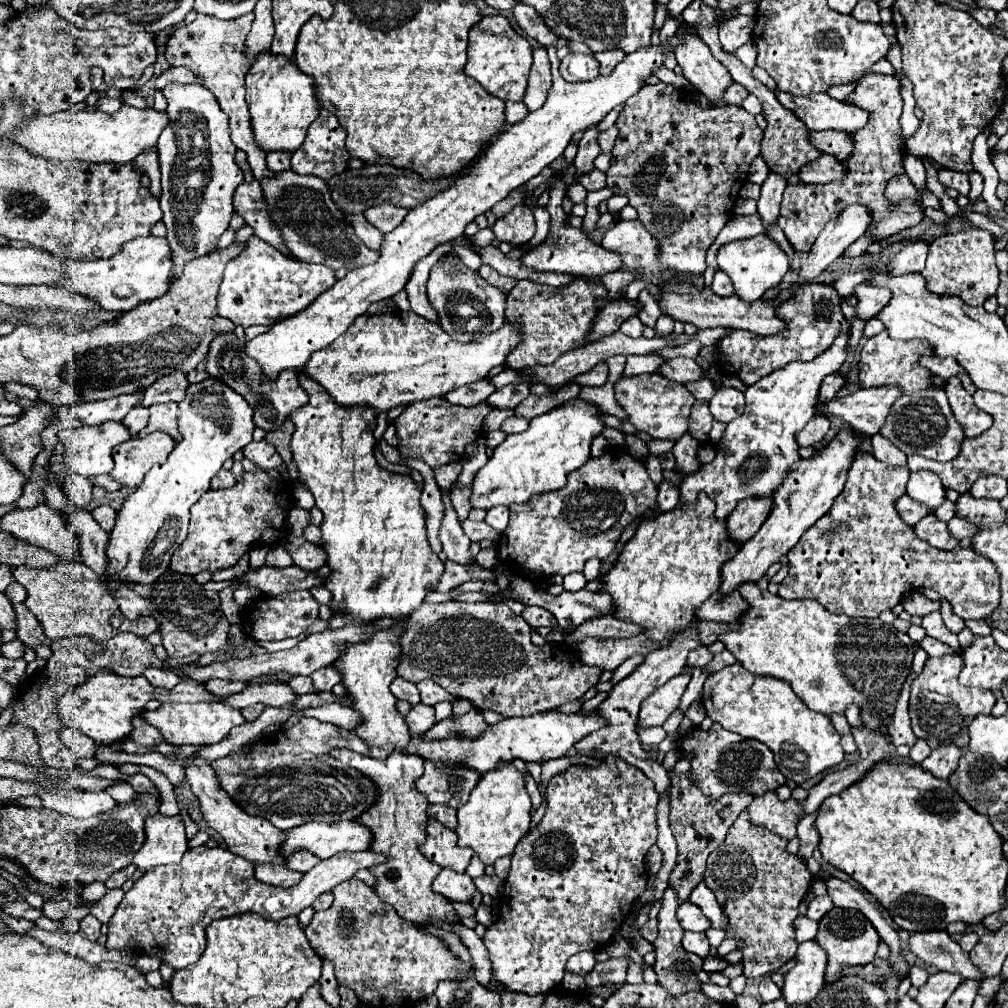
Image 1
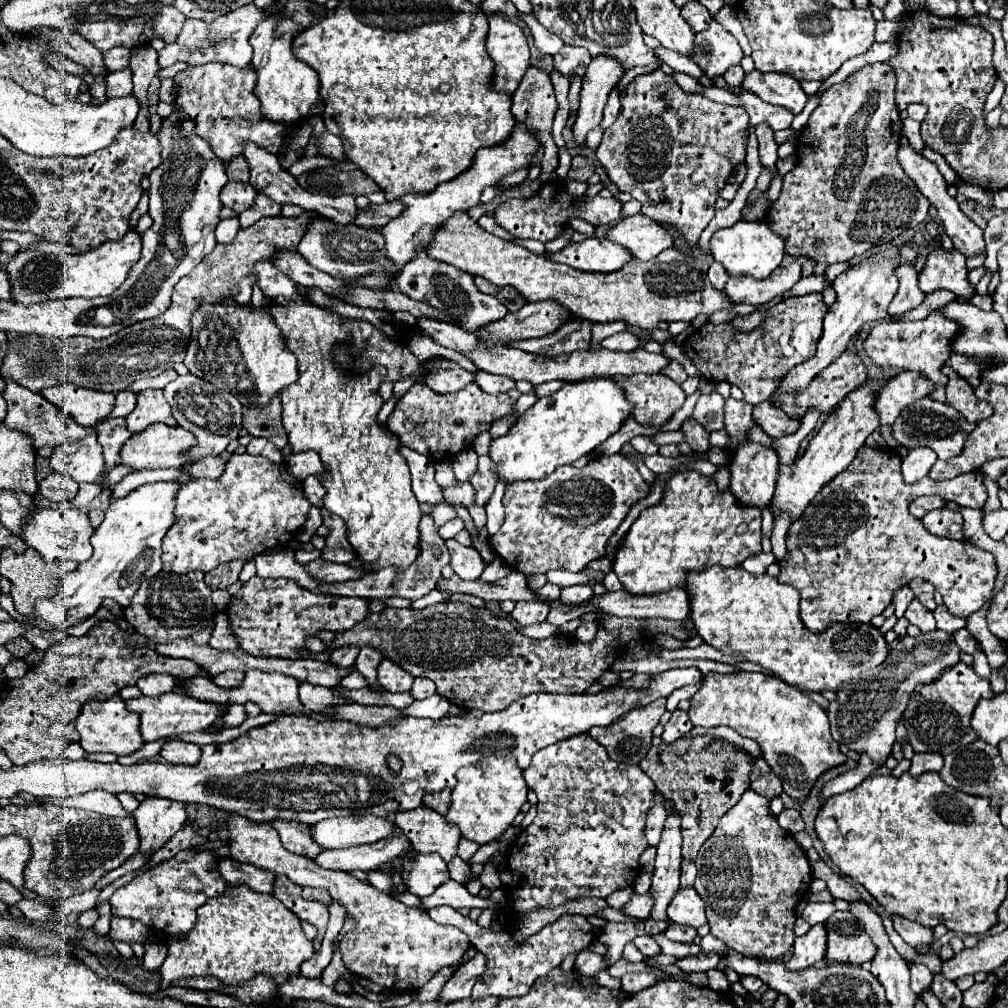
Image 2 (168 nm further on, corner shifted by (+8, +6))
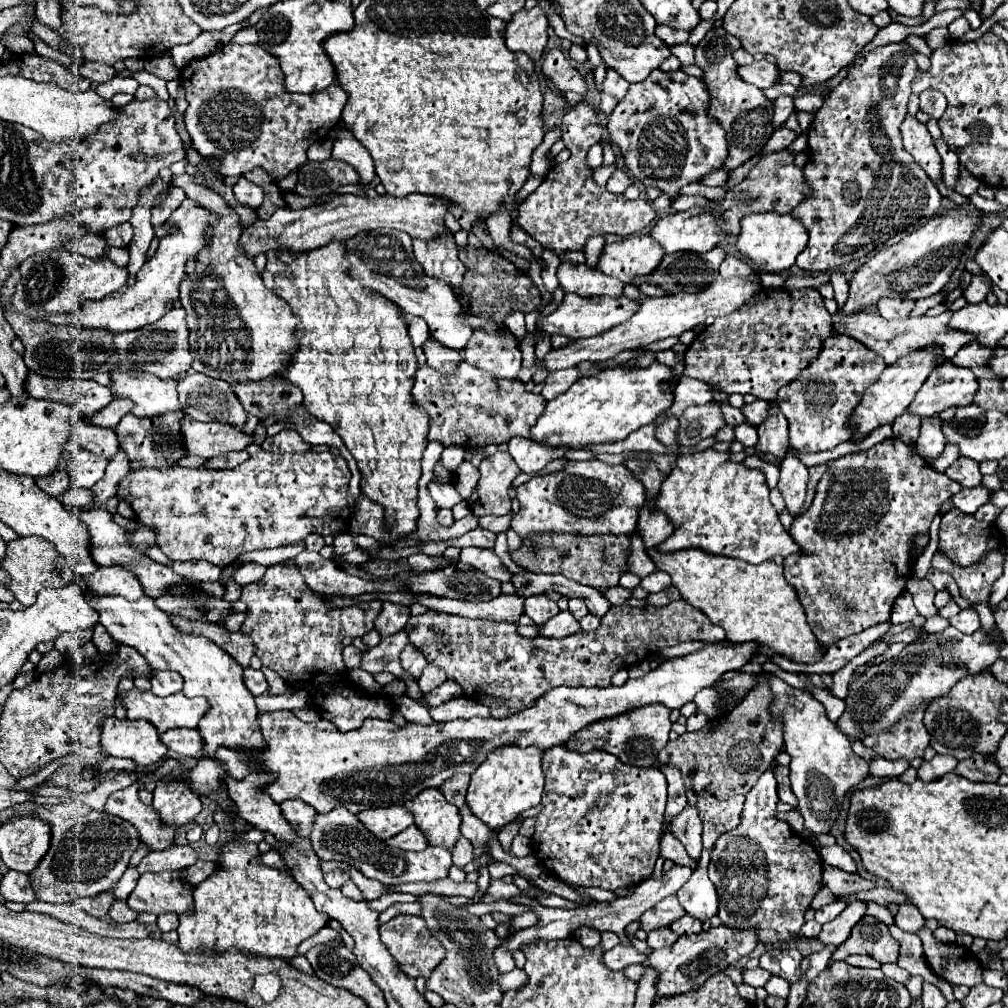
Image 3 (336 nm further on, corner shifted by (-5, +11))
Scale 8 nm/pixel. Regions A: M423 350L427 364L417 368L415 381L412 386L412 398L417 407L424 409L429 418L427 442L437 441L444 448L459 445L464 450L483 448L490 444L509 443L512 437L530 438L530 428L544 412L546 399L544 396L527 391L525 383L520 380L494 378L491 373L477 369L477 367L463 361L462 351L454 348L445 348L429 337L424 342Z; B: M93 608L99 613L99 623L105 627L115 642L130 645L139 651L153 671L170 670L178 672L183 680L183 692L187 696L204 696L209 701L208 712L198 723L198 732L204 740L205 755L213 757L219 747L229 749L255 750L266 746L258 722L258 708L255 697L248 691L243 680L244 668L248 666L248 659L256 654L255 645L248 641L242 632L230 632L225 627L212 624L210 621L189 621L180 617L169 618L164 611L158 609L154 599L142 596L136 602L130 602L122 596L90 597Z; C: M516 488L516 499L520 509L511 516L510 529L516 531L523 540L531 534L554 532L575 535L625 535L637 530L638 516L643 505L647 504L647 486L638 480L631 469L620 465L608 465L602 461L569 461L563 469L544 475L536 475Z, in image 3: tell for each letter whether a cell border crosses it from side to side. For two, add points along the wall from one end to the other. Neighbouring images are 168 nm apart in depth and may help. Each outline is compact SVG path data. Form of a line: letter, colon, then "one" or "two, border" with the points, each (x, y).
A: two, border (462, 359), (455, 371), (447, 374), (440, 373), (427, 364)
B: two, border (171, 618), (170, 621), (181, 632), (209, 638), (219, 648), (223, 648), (243, 668)
C: one

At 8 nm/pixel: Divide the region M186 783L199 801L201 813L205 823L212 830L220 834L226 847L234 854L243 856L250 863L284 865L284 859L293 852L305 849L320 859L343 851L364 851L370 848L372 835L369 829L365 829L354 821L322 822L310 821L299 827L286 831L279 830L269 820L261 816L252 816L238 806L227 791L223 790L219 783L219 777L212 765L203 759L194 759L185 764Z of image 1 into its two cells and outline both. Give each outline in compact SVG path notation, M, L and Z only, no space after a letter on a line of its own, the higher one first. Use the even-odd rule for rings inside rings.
M194 759L185 764L186 783L199 801L205 823L220 834L226 847L234 854L243 856L250 863L284 865L284 859L279 856L278 849L284 840L284 831L273 826L269 820L261 816L252 816L238 806L227 791L219 783L219 777L212 765L203 759Z
M310 821L301 824L299 827L284 831L284 840L282 840L279 846L278 853L282 859L286 859L293 852L305 849L320 859L326 859L343 851L354 852L368 850L371 842L372 835L369 829L365 829L360 824L354 823L354 821Z

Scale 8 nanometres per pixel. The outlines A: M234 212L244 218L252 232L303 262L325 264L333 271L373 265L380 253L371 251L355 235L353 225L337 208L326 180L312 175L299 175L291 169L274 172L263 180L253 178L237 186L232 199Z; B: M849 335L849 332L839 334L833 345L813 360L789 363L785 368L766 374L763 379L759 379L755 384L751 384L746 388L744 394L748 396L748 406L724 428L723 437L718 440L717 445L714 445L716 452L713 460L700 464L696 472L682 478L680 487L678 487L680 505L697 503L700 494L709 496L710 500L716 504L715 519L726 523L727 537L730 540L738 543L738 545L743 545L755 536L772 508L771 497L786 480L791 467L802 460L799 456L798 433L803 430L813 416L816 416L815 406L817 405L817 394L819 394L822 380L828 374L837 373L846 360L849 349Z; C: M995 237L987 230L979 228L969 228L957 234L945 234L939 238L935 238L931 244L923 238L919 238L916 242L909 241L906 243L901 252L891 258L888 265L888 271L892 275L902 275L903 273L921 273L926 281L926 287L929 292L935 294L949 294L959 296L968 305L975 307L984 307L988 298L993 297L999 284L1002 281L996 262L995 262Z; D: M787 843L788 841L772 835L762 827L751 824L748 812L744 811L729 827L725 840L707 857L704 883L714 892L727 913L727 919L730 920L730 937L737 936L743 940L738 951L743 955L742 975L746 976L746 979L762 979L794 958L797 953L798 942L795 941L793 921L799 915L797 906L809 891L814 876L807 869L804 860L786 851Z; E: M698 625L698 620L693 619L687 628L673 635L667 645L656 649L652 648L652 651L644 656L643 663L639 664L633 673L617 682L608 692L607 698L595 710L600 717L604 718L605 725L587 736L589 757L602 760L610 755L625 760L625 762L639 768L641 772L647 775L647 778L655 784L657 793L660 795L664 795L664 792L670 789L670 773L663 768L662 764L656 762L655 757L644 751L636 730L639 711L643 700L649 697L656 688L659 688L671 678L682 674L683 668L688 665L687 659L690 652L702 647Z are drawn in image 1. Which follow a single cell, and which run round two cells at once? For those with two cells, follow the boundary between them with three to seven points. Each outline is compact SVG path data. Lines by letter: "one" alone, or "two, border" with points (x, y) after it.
A: two, border (260, 181), (263, 208), (289, 253)
B: two, border (770, 498), (748, 497), (741, 499), (723, 520)
C: two, border (930, 244), (927, 248), (927, 255), (921, 272)
D: one
E: one

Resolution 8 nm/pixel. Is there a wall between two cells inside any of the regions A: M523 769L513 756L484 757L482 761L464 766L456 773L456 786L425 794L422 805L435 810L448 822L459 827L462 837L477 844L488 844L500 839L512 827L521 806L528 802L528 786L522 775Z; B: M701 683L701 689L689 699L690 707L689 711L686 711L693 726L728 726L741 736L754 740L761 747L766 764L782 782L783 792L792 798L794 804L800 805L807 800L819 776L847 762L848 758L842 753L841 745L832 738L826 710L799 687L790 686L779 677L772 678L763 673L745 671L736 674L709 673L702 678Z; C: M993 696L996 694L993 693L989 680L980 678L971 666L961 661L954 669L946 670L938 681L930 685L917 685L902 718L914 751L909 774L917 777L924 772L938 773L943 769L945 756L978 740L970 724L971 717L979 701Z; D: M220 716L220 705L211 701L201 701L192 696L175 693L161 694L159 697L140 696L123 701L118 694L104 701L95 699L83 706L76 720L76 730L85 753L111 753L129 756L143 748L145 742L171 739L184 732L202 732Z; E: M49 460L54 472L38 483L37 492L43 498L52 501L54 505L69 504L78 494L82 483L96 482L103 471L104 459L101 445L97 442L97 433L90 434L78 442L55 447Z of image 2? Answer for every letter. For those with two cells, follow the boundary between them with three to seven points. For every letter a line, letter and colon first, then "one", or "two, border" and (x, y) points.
A: two, border (452, 789), (450, 804), (445, 816)
B: one
C: two, border (914, 753), (936, 752), (943, 757)
D: two, border (125, 701), (125, 707), (134, 712), (139, 718), (139, 733), (144, 742)
E: two, border (54, 472), (70, 476), (80, 484)

